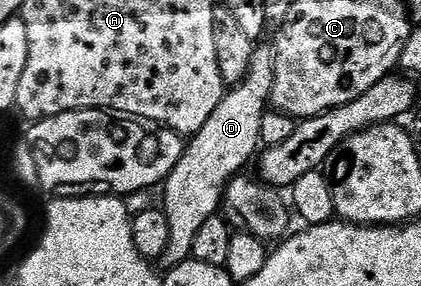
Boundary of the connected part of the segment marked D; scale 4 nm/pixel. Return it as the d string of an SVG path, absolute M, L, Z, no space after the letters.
M263 41L256 46L246 77L240 83L234 84L224 94L217 109L213 109L213 114L209 116L209 121L205 121L205 125L201 125L199 132L186 140L181 161L177 161L177 165L173 165L173 173L169 173L169 177L164 179L161 184L161 192L163 191L161 210L169 221L169 245L165 245L165 253L161 260L162 266L165 265L164 268L176 267L191 258L193 240L197 237L201 224L217 214L223 201L223 192L231 184L232 179L246 168L243 166L251 158L252 162L260 154L263 143L261 121L269 110L274 80L275 49L270 42Z

